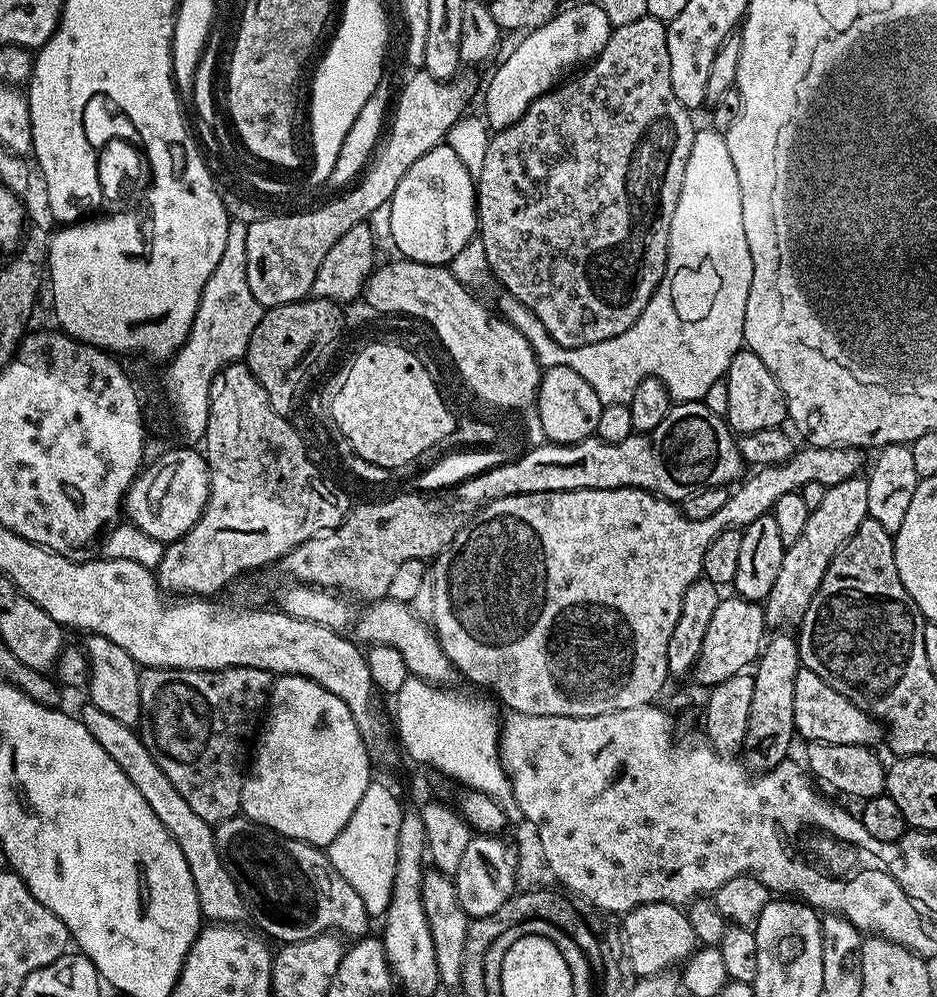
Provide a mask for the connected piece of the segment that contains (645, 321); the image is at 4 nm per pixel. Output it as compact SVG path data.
M705 126L697 131L692 143L682 182L682 194L678 194L678 206L674 206L664 277L660 279L660 285L654 290L650 302L646 302L646 310L642 310L630 330L622 330L622 334L606 338L606 342L567 348L554 342L554 338L546 334L542 322L538 322L534 310L522 306L522 302L518 302L518 298L510 293L497 291L495 309L510 326L520 331L526 342L530 342L534 358L540 363L541 369L570 366L574 374L590 382L590 387L594 394L598 394L603 405L627 404L634 390L638 390L638 382L651 376L664 383L673 401L703 401L706 390L710 390L714 382L724 379L730 362L745 347L744 319L751 281L752 259L750 246L746 242L746 230L742 230L742 194L738 190L738 174L734 170L734 161L730 158L724 136Z

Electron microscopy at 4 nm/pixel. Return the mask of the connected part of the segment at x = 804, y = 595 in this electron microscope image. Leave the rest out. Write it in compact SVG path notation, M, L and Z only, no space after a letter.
M858 474L854 478L846 478L844 482L838 482L826 490L822 498L822 506L809 511L806 526L798 542L784 549L782 570L778 570L778 578L774 578L774 586L767 600L762 604L765 625L799 625L834 554L847 544L854 530L858 530L858 526L862 526L862 522L866 519L869 519L868 482L863 475Z

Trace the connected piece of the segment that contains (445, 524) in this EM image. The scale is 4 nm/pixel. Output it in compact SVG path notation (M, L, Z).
M420 494L396 496L381 504L360 504L349 511L348 517L331 532L310 538L283 558L282 567L292 575L293 581L314 584L317 588L331 588L344 594L351 594L357 601L371 602L387 597L390 578L402 567L402 562L411 560L427 561L435 557L452 541L458 527L457 521L447 520L434 505Z

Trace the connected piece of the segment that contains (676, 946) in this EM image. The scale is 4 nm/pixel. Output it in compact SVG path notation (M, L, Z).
M643 904L623 913L624 954L637 977L656 976L688 959L698 941L687 915L675 904Z

